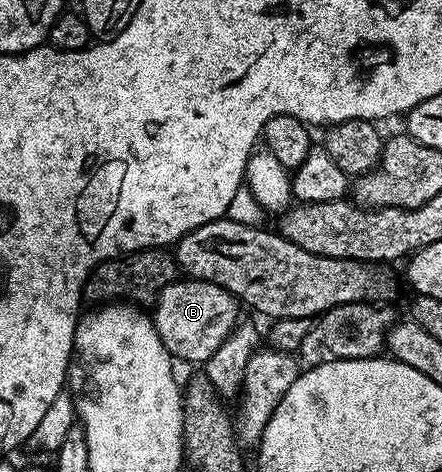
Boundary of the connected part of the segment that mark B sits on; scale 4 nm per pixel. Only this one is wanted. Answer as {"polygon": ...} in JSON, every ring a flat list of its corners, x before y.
{"polygon":[[179,278,173,284,169,284,165,290,159,292,153,304,152,319,156,330,170,355,178,362,187,360,190,364,205,365,206,360,212,358,212,354,216,354,216,350,226,341,230,331,240,323,240,316,238,316,239,300,228,290,203,280]]}

